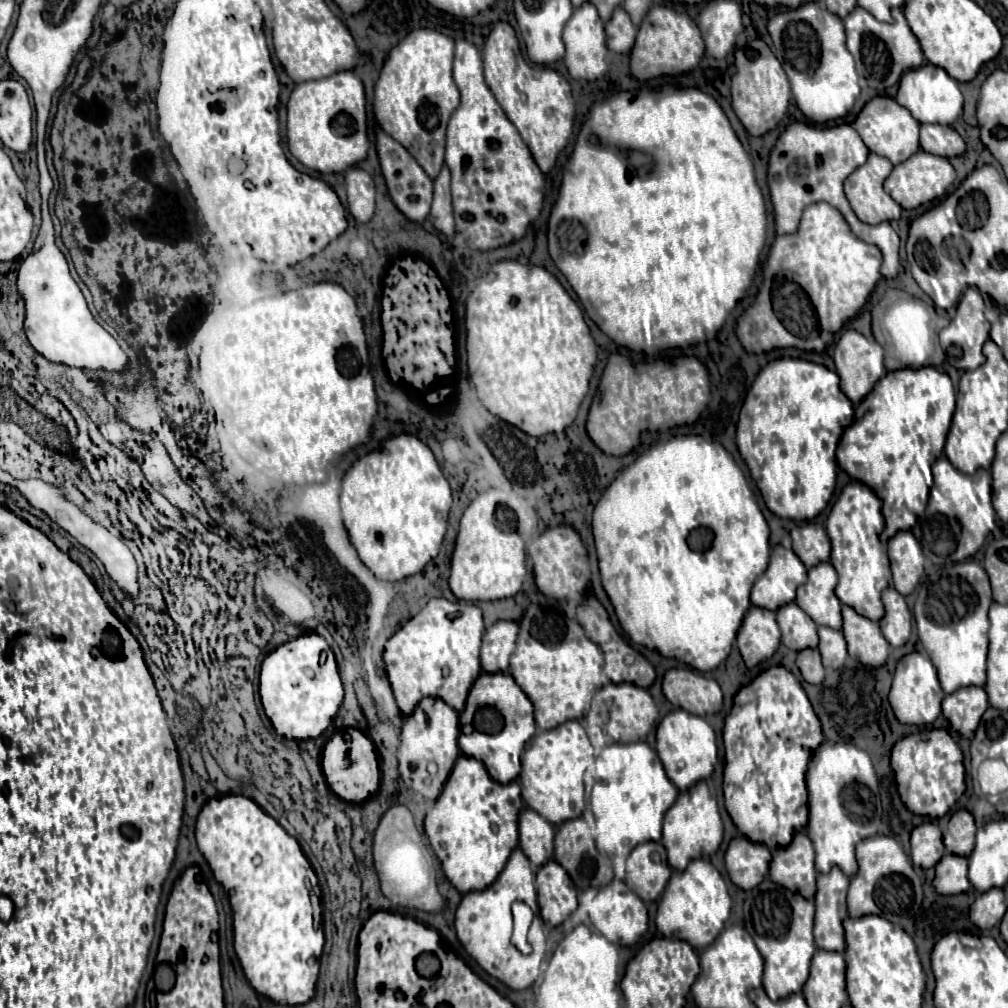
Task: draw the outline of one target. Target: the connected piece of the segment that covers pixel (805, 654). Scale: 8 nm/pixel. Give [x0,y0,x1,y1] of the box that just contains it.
[796,648,824,684]

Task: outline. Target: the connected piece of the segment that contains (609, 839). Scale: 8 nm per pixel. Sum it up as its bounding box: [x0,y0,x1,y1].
[592,742,678,856]

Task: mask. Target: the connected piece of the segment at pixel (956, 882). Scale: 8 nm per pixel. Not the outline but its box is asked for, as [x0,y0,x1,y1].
[932,854,970,896]

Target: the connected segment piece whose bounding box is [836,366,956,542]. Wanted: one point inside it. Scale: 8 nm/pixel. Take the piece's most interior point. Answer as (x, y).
(894, 440)

